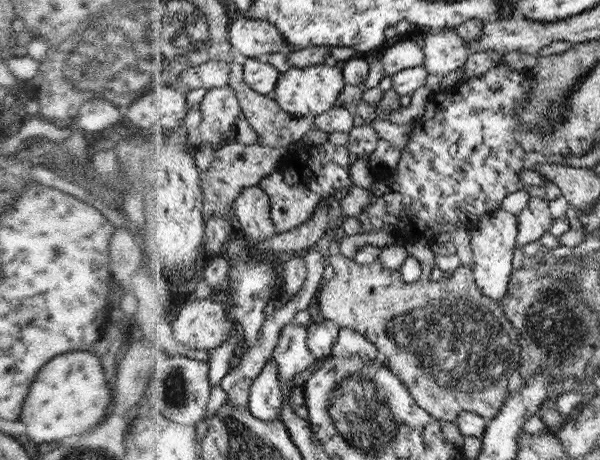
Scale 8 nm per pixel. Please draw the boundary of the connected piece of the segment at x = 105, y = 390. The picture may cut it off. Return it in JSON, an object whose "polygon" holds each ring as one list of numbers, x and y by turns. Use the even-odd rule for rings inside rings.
{"polygon":[[69,351,44,364,22,406,20,420,26,424,28,436,36,442,54,442,96,426,112,400,102,366,101,359,87,351]]}

